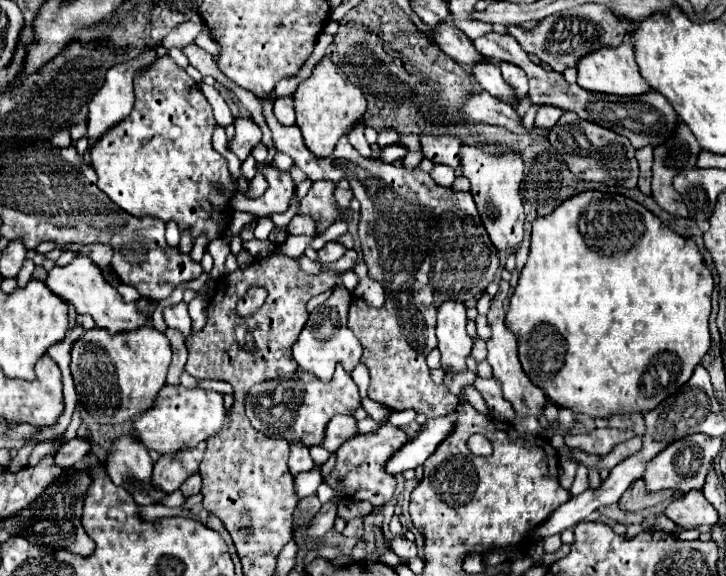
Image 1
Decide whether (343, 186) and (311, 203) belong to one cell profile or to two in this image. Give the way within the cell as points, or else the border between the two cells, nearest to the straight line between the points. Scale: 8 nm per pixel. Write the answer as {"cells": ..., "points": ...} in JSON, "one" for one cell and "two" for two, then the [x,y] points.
{"cells":"two","points":[[336,183],[336,189],[334,192],[336,202],[339,204],[339,207],[341,207],[341,209],[346,210]]}

